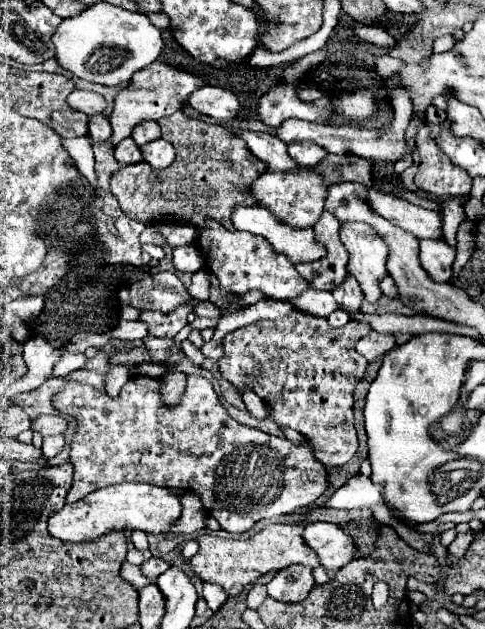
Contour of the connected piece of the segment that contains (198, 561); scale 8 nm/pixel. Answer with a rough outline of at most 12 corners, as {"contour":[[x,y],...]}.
{"contour":[[271,524],[247,540],[203,534],[189,564],[237,596],[293,564],[317,568],[301,524]]}

